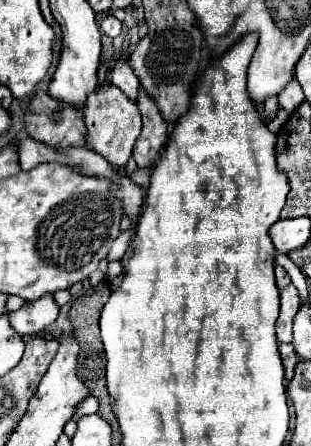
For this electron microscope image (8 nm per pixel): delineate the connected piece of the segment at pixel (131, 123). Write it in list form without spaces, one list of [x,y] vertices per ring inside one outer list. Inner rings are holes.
[[[102,84],[96,92],[92,92],[84,106],[84,120],[88,128],[88,148],[100,152],[110,164],[124,166],[132,156],[132,148],[136,138],[140,136],[142,116],[134,100],[130,100],[120,88],[114,84]]]

